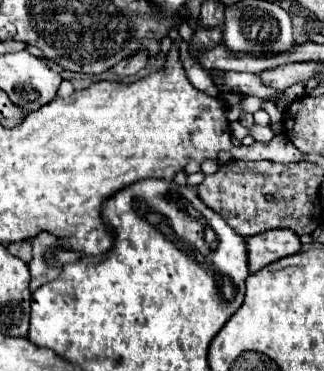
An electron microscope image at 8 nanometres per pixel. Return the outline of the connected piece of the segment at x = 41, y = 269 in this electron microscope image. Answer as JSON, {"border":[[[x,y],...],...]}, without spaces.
{"border":[[[39,232],[33,238],[33,260],[29,262],[31,270],[31,292],[37,290],[37,286],[57,278],[65,264],[81,260],[81,252],[63,248],[63,238],[57,238],[49,232]]]}

